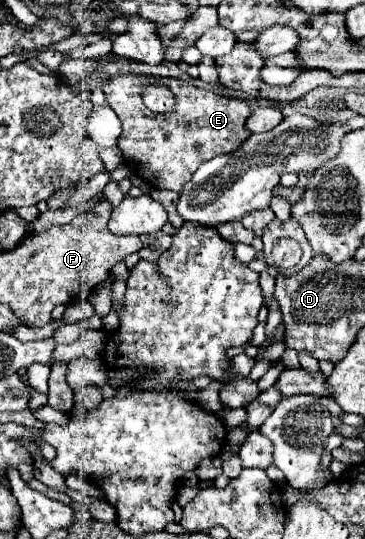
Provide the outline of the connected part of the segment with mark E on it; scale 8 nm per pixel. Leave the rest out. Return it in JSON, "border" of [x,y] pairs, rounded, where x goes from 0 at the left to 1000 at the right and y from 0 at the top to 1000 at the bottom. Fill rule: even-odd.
{"border":[[[342,137],[293,148],[282,171],[332,223],[337,245],[326,252],[326,278],[359,319],[397,330],[419,349],[496,356],[545,304],[600,286],[638,282],[688,252],[671,234],[688,204],[671,186],[600,178],[518,148],[474,148],[474,160],[485,163],[485,208],[425,212],[397,200],[386,174],[403,156],[430,152],[436,145]]]}

